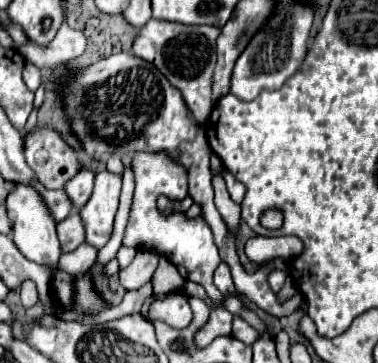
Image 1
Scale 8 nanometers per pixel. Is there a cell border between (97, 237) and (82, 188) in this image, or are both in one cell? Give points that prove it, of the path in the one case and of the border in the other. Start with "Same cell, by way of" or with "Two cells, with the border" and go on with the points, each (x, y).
Two cells, with the border (78, 210), (82, 209), (86, 205), (86, 202), (88, 202), (90, 196), (92, 195), (93, 185), (95, 182), (95, 174)

